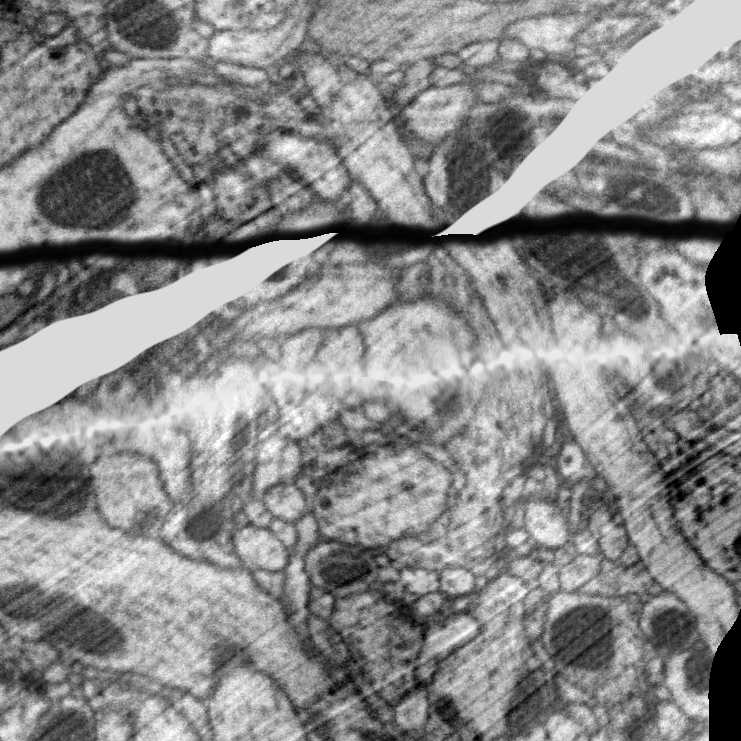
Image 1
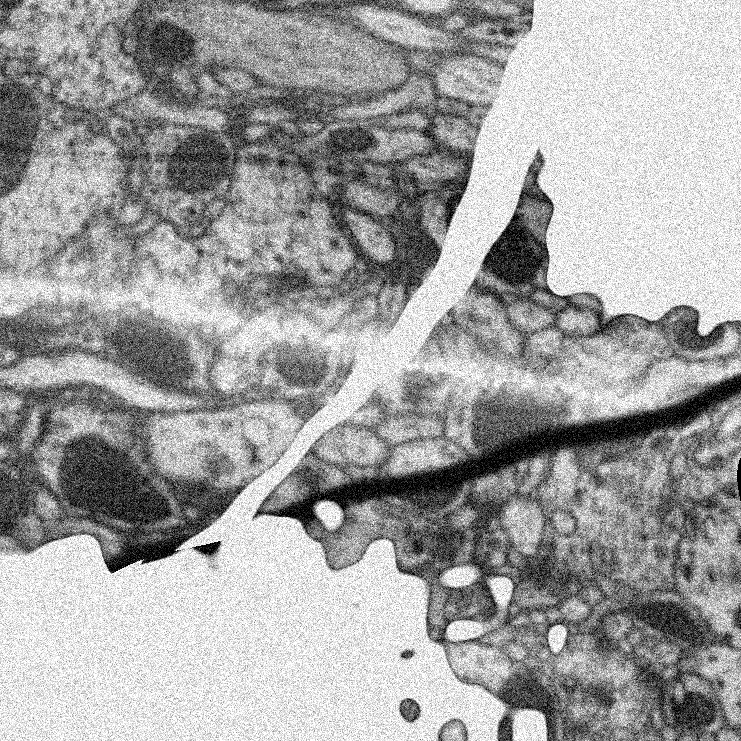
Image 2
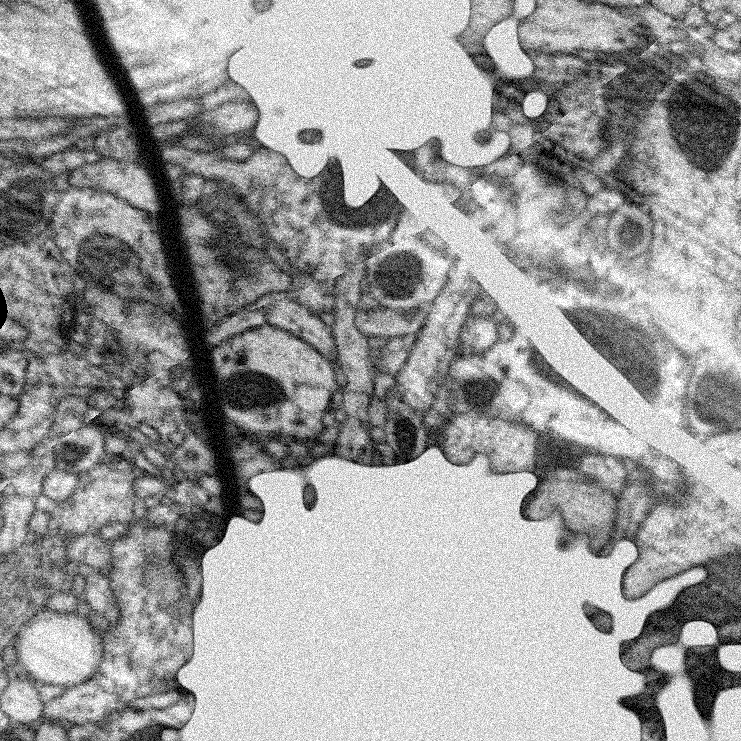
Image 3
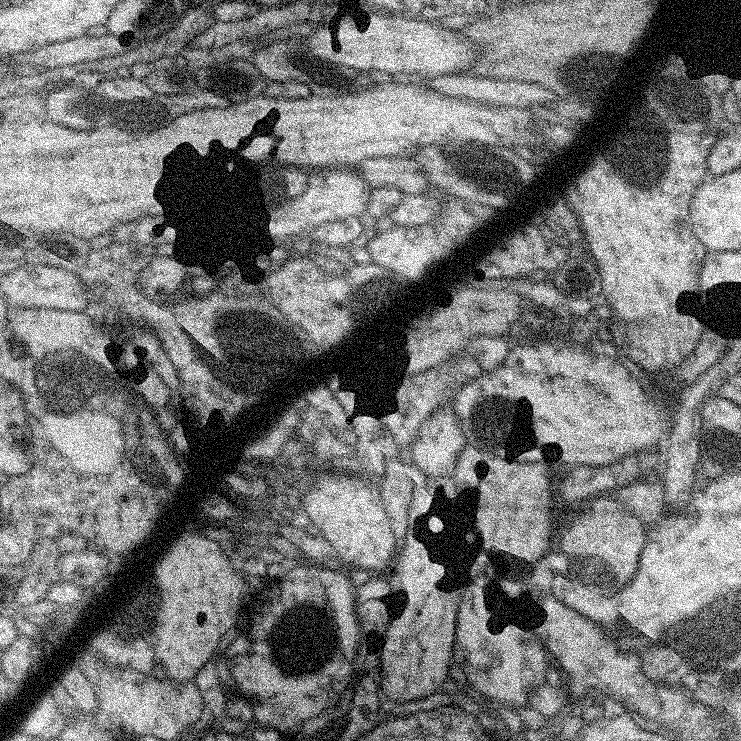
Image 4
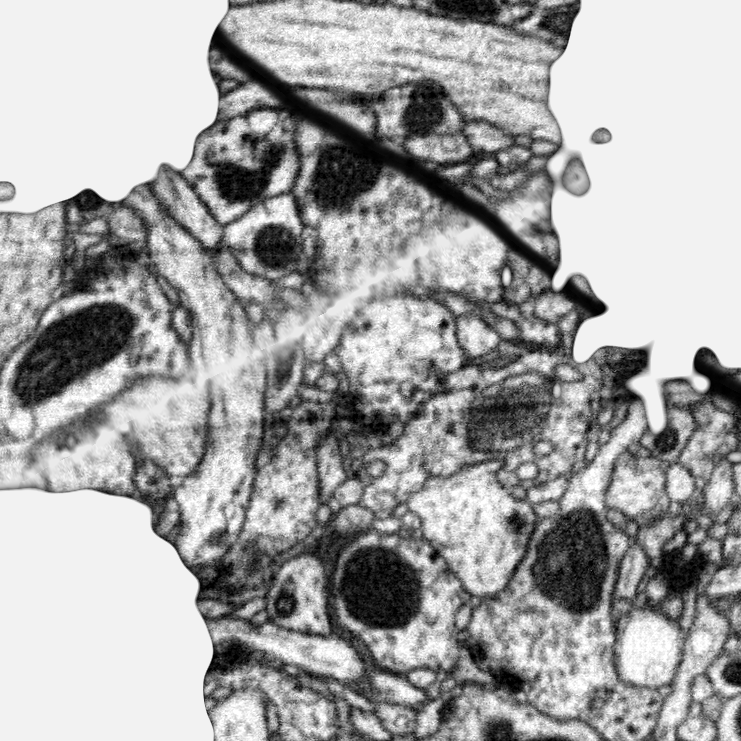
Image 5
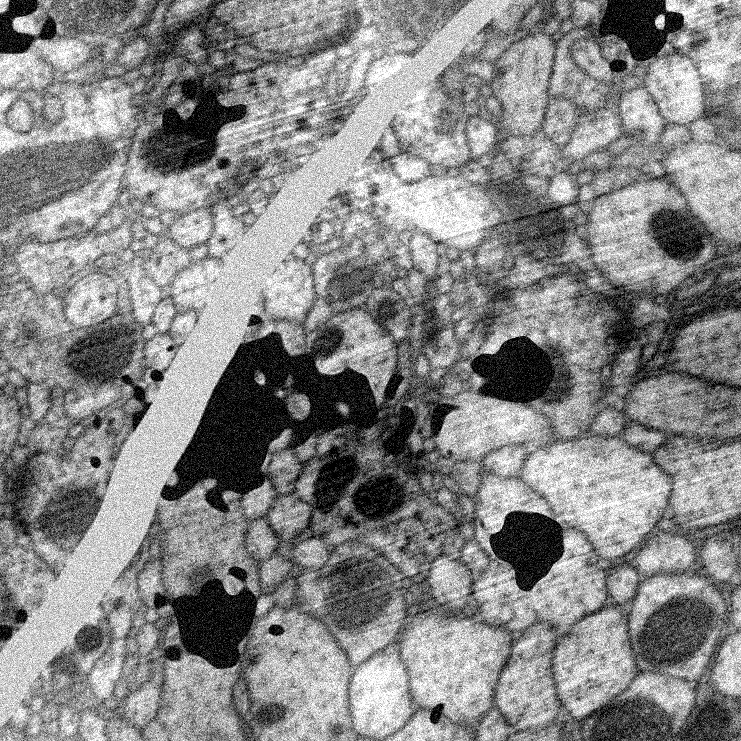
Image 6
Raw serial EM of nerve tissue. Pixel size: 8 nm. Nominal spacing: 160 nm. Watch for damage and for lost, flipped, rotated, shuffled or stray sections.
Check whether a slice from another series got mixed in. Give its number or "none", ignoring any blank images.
6

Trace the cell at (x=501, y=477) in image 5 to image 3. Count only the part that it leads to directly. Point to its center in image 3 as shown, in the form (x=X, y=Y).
(x=140, y=351)

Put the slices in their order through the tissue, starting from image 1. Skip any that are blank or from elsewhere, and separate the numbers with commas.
1, 2, 4, 3, 5

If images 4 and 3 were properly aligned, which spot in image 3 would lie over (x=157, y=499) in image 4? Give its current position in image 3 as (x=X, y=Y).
(x=172, y=390)

